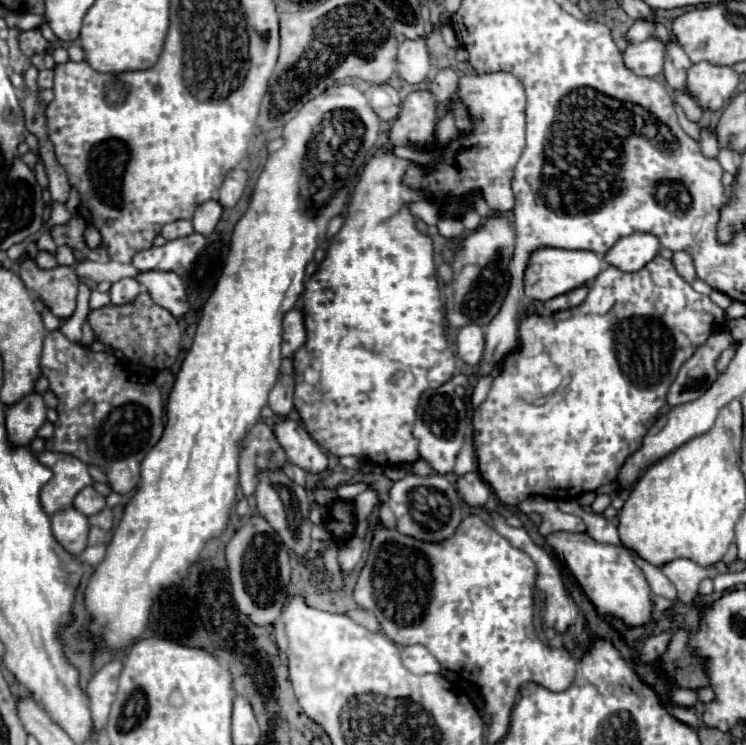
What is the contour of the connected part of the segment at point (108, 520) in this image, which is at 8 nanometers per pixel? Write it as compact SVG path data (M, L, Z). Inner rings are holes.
M105 507L103 511L91 515L91 517L89 517L89 523L91 523L91 525L97 525L97 527L101 527L101 529L105 529L105 531L111 531L111 527L113 527L113 513L111 513L111 509Z

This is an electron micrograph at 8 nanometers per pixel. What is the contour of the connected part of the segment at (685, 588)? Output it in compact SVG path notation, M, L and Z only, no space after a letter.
M673 559L661 565L661 571L665 571L665 575L675 583L679 599L685 603L691 603L699 597L697 589L705 577L713 579L719 575L717 567L701 567L691 559Z

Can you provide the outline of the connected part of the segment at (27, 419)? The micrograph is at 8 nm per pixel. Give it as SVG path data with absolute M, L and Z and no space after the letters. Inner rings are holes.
M29 393L5 409L7 435L13 445L29 445L37 429L45 423L45 403L39 393Z

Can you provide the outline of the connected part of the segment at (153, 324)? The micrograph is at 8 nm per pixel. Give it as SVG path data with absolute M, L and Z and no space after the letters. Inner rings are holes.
M143 291L133 303L127 303L121 307L107 305L107 307L95 309L89 313L87 321L91 323L95 337L101 343L123 351L127 359L131 359L133 363L147 365L153 371L169 369L179 355L179 341L181 341L179 323L169 311L157 305L147 291Z

